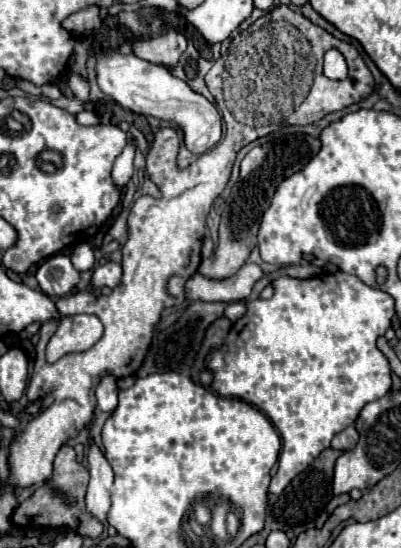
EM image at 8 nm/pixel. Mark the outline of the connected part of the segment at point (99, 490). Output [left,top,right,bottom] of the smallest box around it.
[86,445,112,523]

